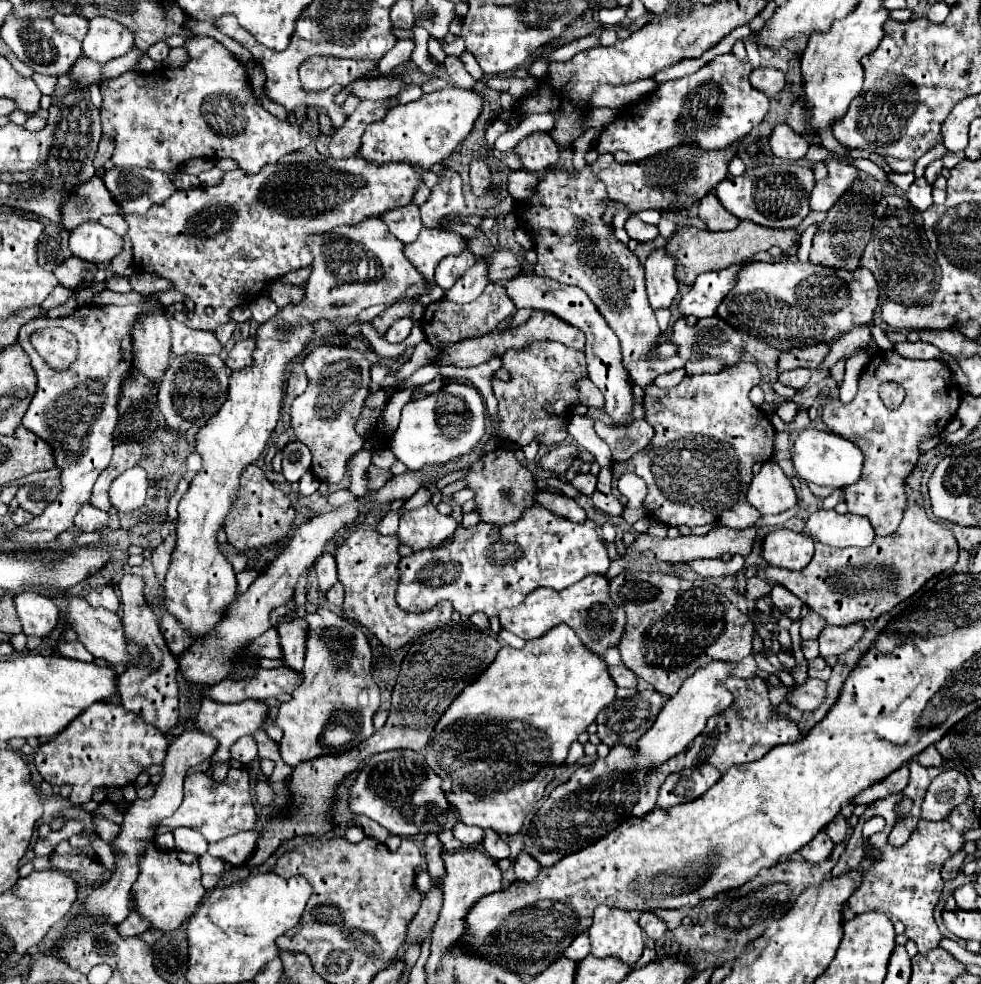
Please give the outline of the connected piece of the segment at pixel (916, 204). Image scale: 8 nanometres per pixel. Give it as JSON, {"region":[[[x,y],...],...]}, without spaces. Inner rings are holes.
{"region":[[[925,177],[913,181],[913,185],[907,191],[907,199],[909,199],[909,205],[917,211],[927,211],[931,207],[931,203],[933,203],[931,185],[925,181]]]}

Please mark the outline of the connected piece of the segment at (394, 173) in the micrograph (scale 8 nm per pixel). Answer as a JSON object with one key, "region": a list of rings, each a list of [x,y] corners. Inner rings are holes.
{"region":[[[361,155],[291,165],[273,163],[265,165],[257,175],[233,169],[227,171],[221,183],[213,187],[177,191],[169,201],[153,205],[145,213],[127,213],[127,235],[133,243],[135,265],[173,281],[175,289],[195,303],[195,317],[189,319],[189,327],[215,331],[217,325],[229,321],[229,311],[233,307],[253,303],[271,279],[279,279],[289,271],[311,265],[313,259],[305,245],[307,235],[329,233],[339,225],[357,223],[369,215],[377,217],[389,209],[407,205],[411,203],[413,191],[419,183],[419,175],[405,163],[375,165]],[[209,307],[213,309],[211,315],[205,313]]]}

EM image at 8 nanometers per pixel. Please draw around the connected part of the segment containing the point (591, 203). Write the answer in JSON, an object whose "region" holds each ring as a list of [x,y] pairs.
{"region":[[[589,165],[575,173],[549,167],[541,173],[533,197],[519,203],[515,217],[537,251],[533,275],[549,277],[561,285],[575,285],[589,295],[597,311],[619,337],[623,365],[633,383],[645,389],[653,385],[657,375],[669,373],[679,365],[655,355],[661,329],[645,295],[645,271],[637,255],[615,239],[613,227],[603,223],[603,213],[609,203],[611,199],[605,185],[593,175]]]}

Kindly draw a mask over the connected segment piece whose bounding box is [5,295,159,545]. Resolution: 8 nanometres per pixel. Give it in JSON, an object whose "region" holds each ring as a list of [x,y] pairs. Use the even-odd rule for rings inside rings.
{"region":[[[155,295],[147,297],[145,305],[105,305],[93,307],[83,305],[73,315],[61,319],[39,317],[29,321],[19,331],[19,343],[31,357],[31,365],[37,373],[37,393],[23,417],[23,425],[45,439],[55,453],[57,467],[61,469],[63,491],[57,499],[45,507],[31,523],[17,527],[5,535],[7,541],[17,545],[43,545],[55,541],[63,531],[73,527],[73,517],[79,507],[89,501],[93,485],[101,471],[109,465],[113,455],[113,429],[117,423],[117,393],[121,393],[121,377],[133,367],[131,347],[131,325],[137,313],[157,309],[159,301]],[[45,327],[63,327],[75,335],[79,353],[77,361],[67,369],[53,369],[31,345],[31,335]]]}

